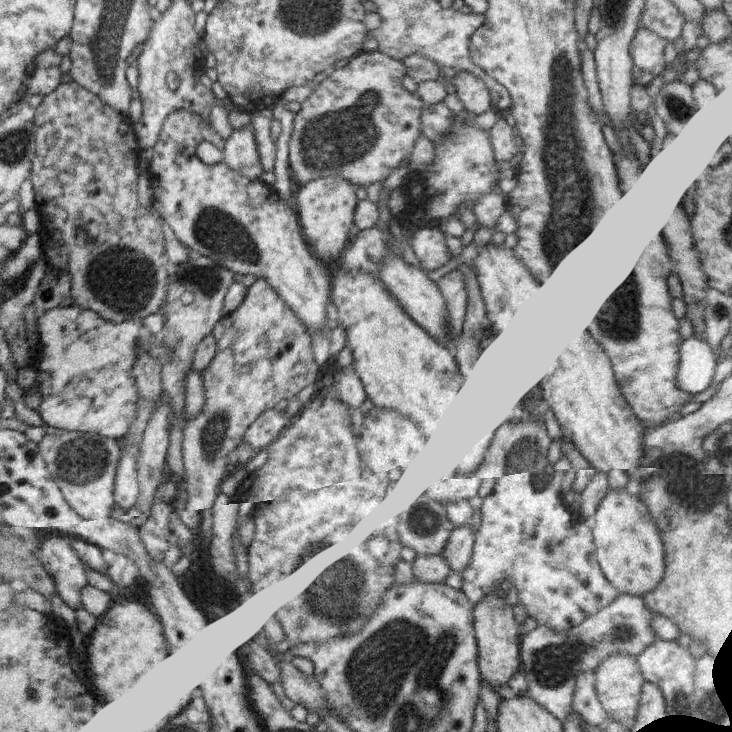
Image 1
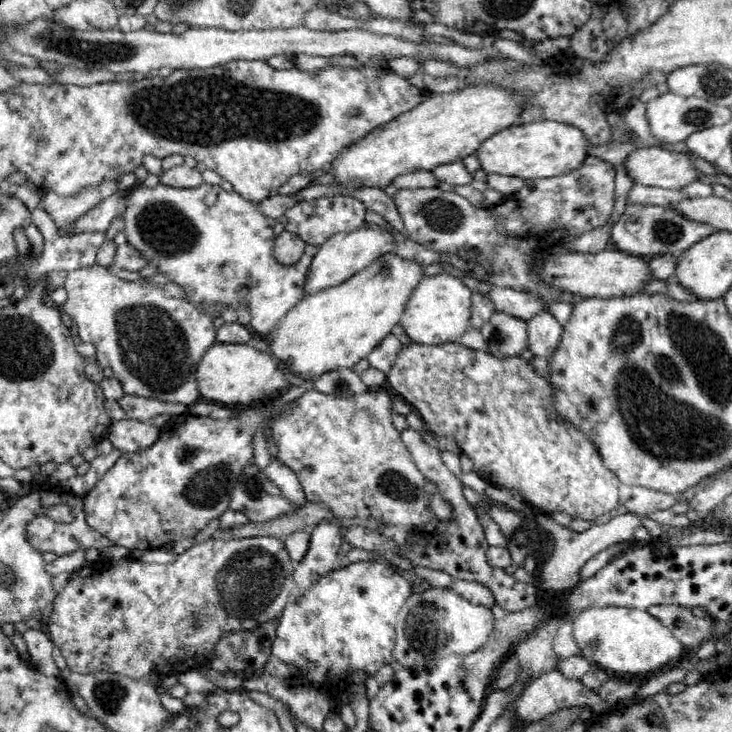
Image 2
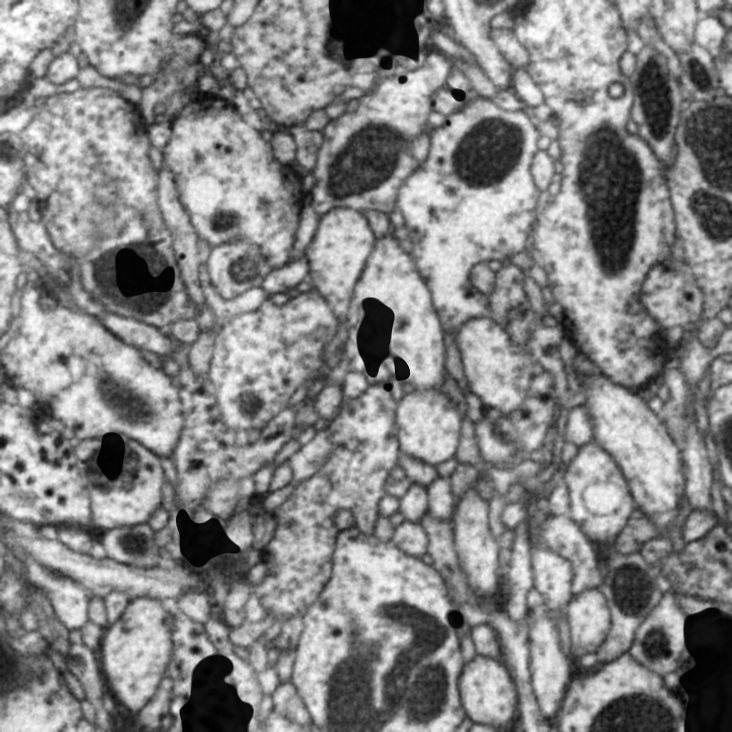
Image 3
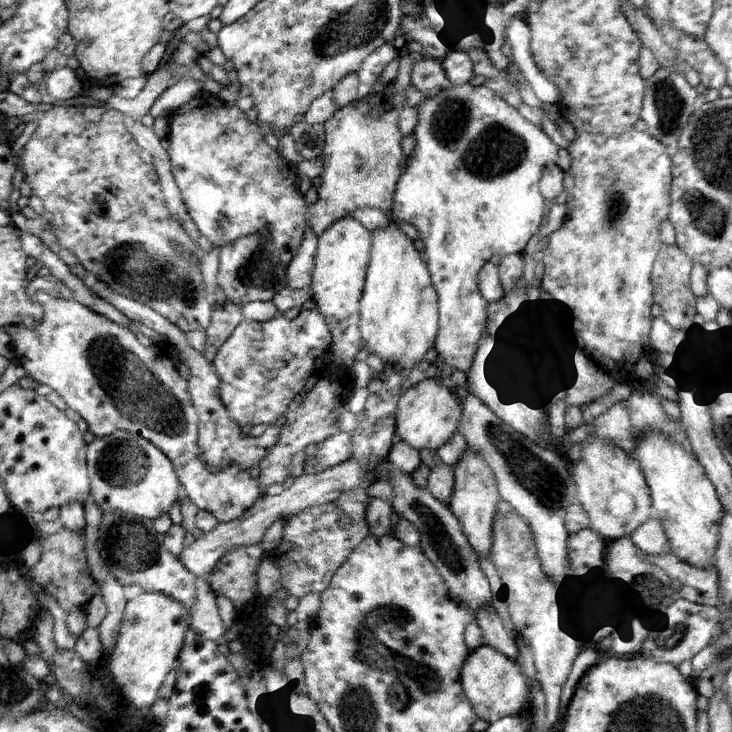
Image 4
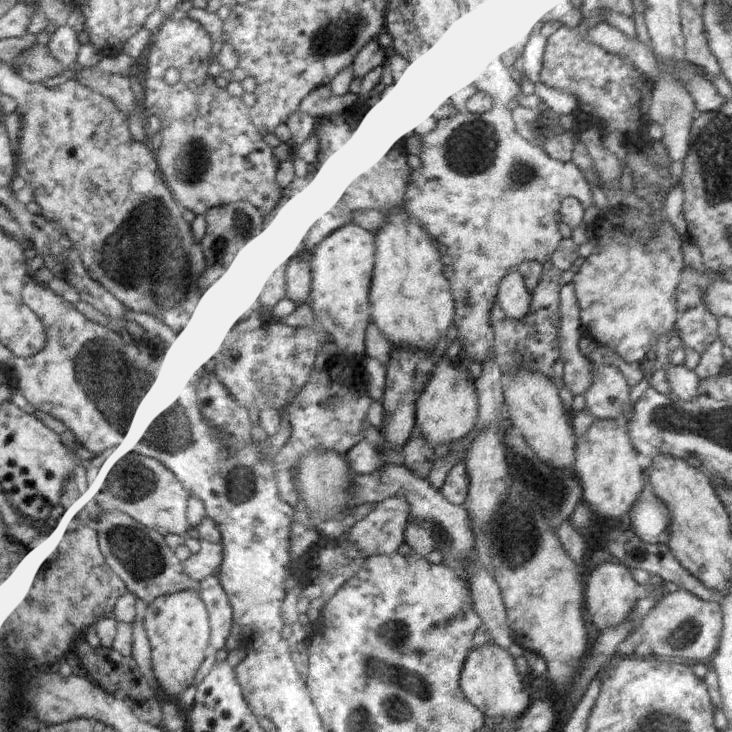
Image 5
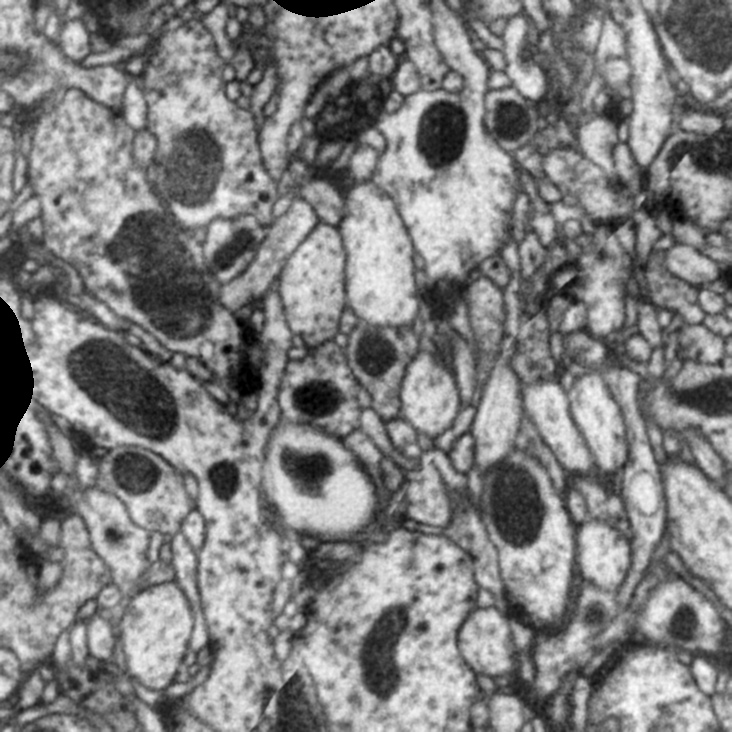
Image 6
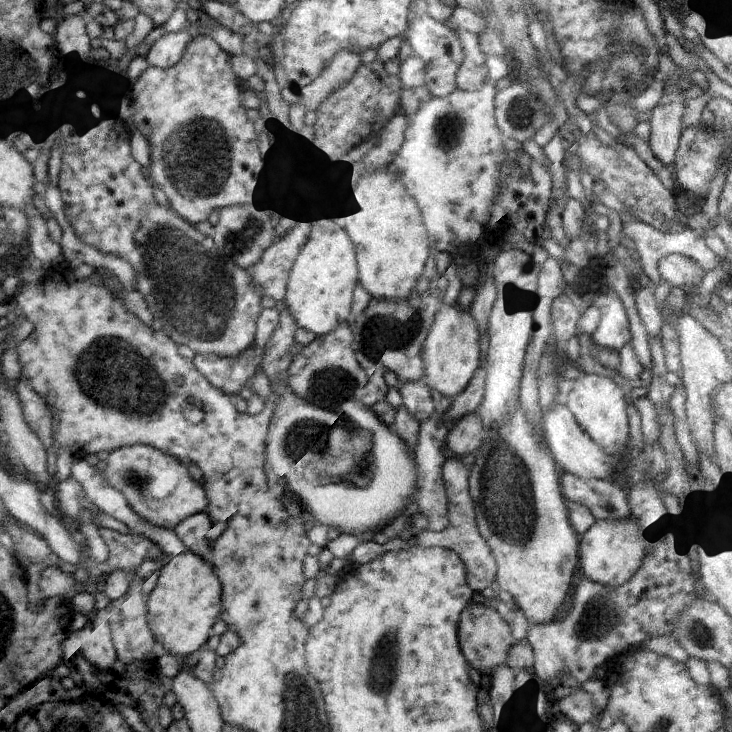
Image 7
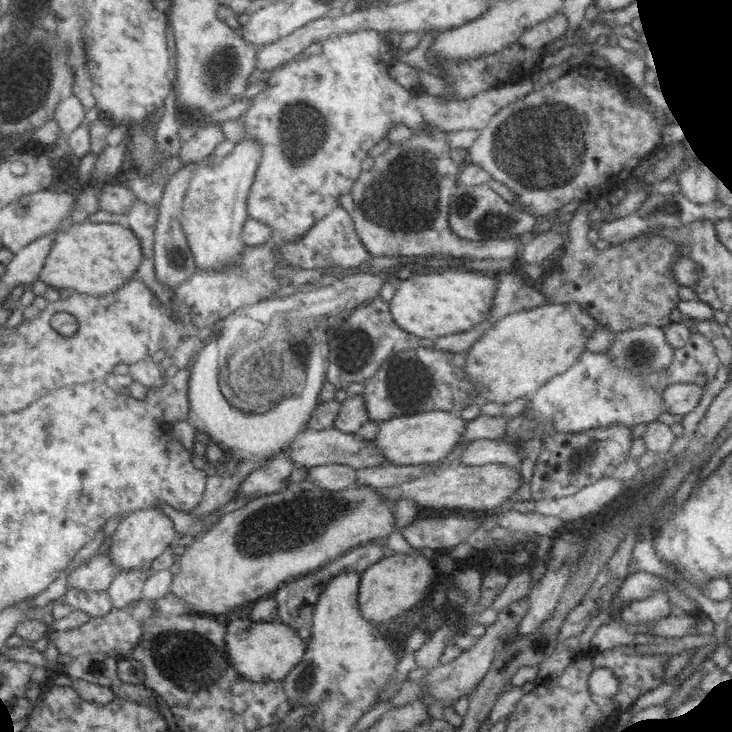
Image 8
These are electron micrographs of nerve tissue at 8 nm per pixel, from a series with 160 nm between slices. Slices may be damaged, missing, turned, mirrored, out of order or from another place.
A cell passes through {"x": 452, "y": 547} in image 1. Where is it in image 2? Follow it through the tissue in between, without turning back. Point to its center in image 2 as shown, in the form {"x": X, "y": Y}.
{"x": 521, "y": 303}

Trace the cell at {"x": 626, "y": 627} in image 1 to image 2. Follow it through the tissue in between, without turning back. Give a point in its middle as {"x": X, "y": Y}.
{"x": 650, "y": 229}

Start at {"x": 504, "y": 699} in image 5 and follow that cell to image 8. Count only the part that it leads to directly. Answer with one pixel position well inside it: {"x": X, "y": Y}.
{"x": 139, "y": 538}

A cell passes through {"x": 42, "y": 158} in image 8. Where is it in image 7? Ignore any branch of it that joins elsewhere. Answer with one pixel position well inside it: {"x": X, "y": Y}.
{"x": 95, "y": 642}

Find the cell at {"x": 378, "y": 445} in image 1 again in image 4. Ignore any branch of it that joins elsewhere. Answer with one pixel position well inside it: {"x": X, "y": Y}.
{"x": 427, "y": 416}

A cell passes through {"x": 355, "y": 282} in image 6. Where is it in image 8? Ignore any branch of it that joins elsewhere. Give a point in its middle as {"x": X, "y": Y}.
{"x": 521, "y": 352}

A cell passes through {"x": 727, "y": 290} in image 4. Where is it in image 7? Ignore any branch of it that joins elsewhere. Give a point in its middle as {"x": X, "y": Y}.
{"x": 678, "y": 270}

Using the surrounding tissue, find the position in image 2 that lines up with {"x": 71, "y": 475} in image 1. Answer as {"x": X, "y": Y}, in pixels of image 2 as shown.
{"x": 441, "y": 644}

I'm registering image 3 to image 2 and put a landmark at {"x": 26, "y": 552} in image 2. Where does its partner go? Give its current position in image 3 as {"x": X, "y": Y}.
{"x": 148, "y": 54}

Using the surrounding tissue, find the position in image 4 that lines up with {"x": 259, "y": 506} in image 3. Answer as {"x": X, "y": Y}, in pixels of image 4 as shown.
{"x": 259, "y": 507}

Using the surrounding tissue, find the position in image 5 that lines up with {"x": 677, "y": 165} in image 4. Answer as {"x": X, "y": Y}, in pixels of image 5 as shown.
{"x": 690, "y": 177}

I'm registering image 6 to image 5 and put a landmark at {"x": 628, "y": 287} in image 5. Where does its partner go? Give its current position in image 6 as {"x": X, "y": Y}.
{"x": 610, "y": 263}

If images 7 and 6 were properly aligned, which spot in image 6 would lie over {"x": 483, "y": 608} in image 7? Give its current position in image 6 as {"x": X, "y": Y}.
{"x": 482, "y": 601}

